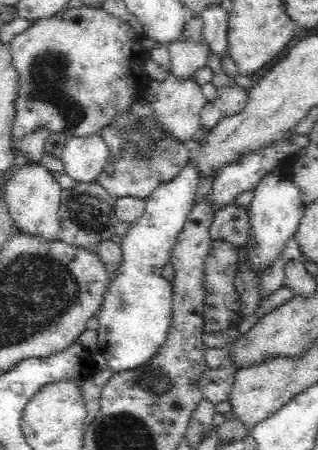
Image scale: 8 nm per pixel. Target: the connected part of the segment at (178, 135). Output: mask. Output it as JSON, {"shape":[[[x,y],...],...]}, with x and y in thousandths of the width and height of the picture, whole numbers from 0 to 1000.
{"shape":[[[531,162],[509,182],[494,187],[500,200],[491,202],[487,267],[522,287],[538,302],[563,316],[601,324],[613,296],[635,282],[629,276],[629,251],[651,222],[638,211],[632,191],[613,180],[610,171],[579,171],[560,178],[557,169]]]}

